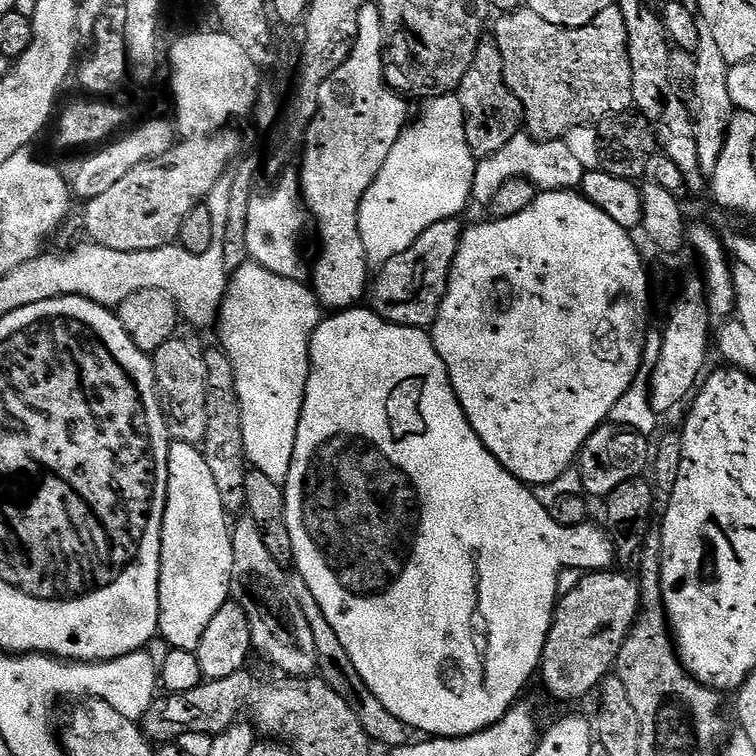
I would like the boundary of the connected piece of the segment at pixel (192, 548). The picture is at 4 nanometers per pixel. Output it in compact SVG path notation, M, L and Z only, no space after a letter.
M172 442L168 445L168 489L166 490L166 506L164 507L164 521L162 522L162 538L160 539L160 631L163 643L169 649L195 653L196 647L202 642L202 634L206 634L206 626L210 626L214 614L222 610L224 603L232 595L232 571L234 570L234 546L232 545L232 529L230 513L222 506L222 494L218 494L218 485L210 474L210 466L206 466L203 451L195 444Z

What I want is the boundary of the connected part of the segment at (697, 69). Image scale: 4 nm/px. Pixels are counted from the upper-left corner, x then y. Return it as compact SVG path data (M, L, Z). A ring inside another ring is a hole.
M701 27L698 46L694 53L694 123L696 126L696 141L698 142L698 162L700 170L705 174L715 173L718 158L722 154L722 146L726 146L726 134L734 115L730 102L730 86L728 85L729 65L726 58L722 58L722 50L718 42L714 42L714 34L710 34L707 27Z

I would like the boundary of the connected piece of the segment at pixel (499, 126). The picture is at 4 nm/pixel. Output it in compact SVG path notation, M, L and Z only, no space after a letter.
M485 38L480 41L478 50L474 50L474 62L462 78L458 95L464 111L466 142L472 147L472 154L477 158L493 156L516 136L521 135L525 127L524 108L520 99L506 86L502 74L502 50L498 50L495 39Z

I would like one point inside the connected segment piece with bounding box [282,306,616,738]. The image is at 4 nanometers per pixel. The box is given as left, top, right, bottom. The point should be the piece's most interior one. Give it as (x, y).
(438, 569)

